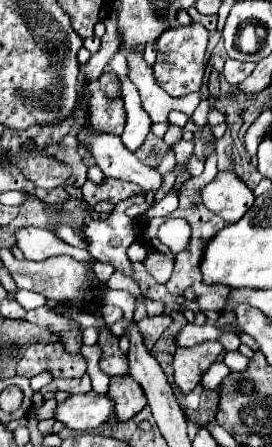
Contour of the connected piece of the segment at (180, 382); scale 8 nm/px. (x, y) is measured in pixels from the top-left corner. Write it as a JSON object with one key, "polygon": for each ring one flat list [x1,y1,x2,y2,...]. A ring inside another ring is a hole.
{"polygon":[[202,341,190,349,176,349,174,353,174,377,176,385,182,391,192,391,202,375,210,369,214,361,222,355,222,343,218,341]]}

